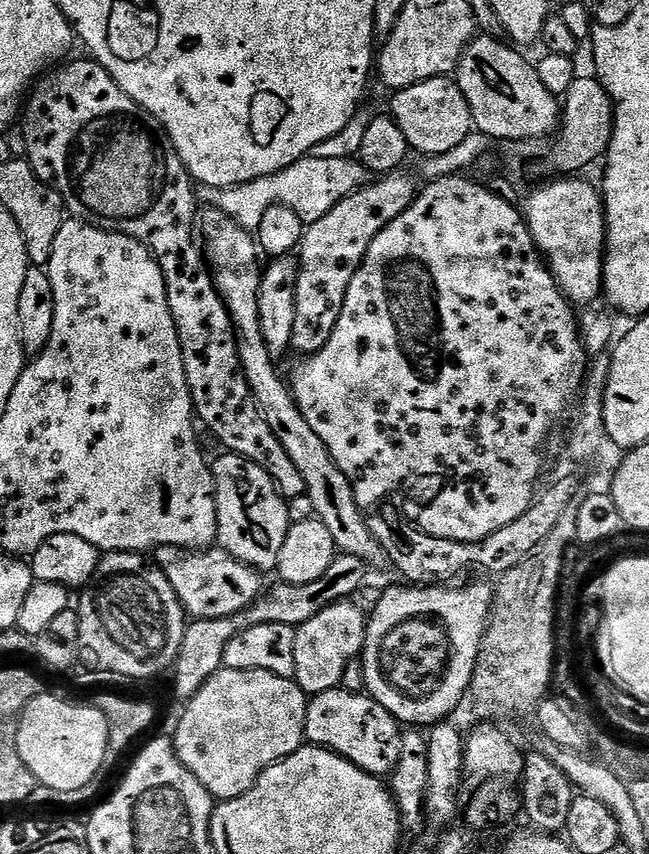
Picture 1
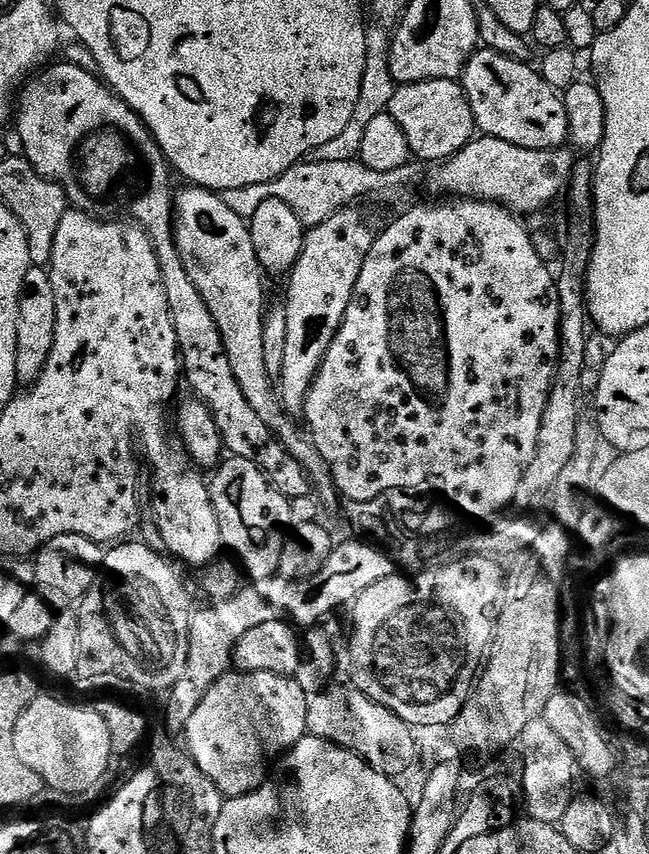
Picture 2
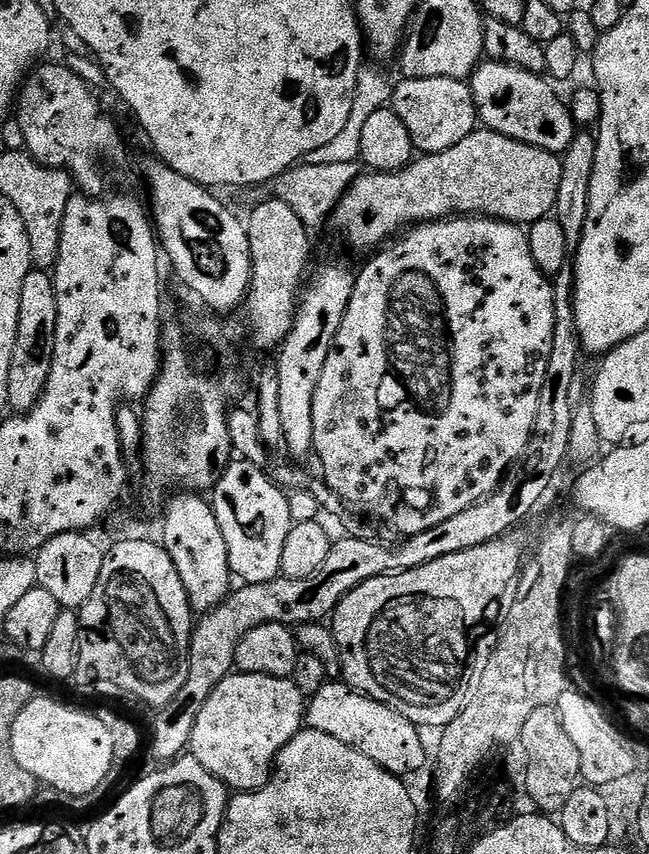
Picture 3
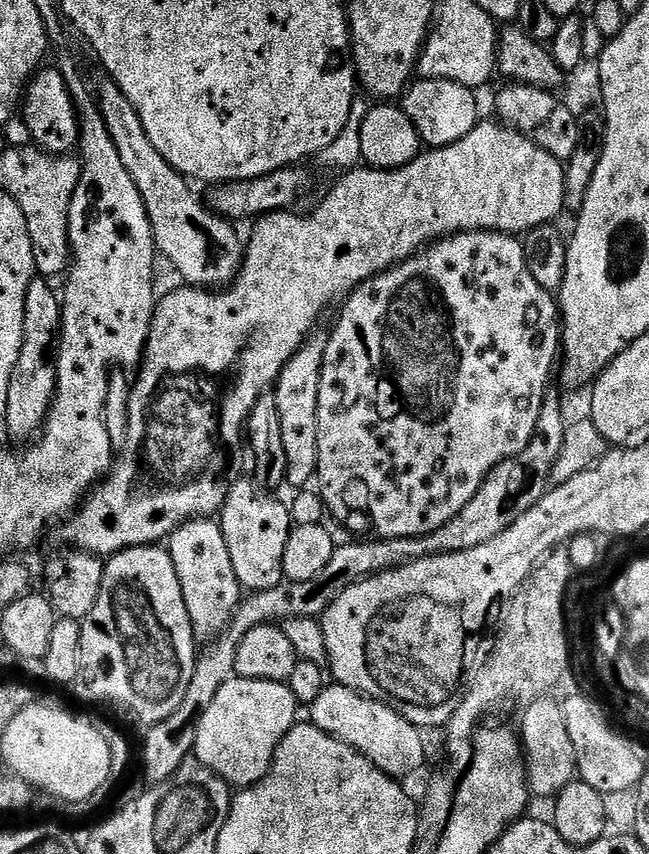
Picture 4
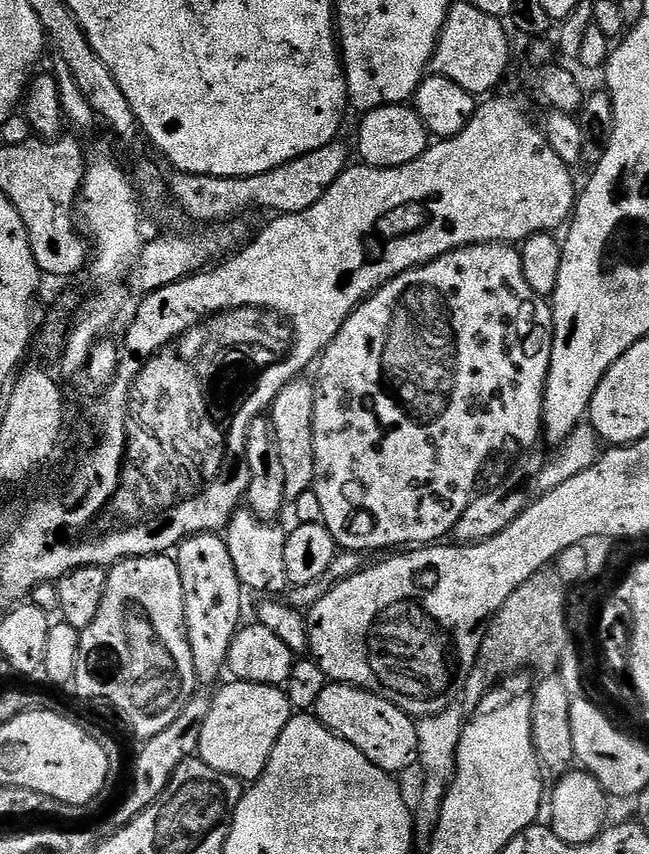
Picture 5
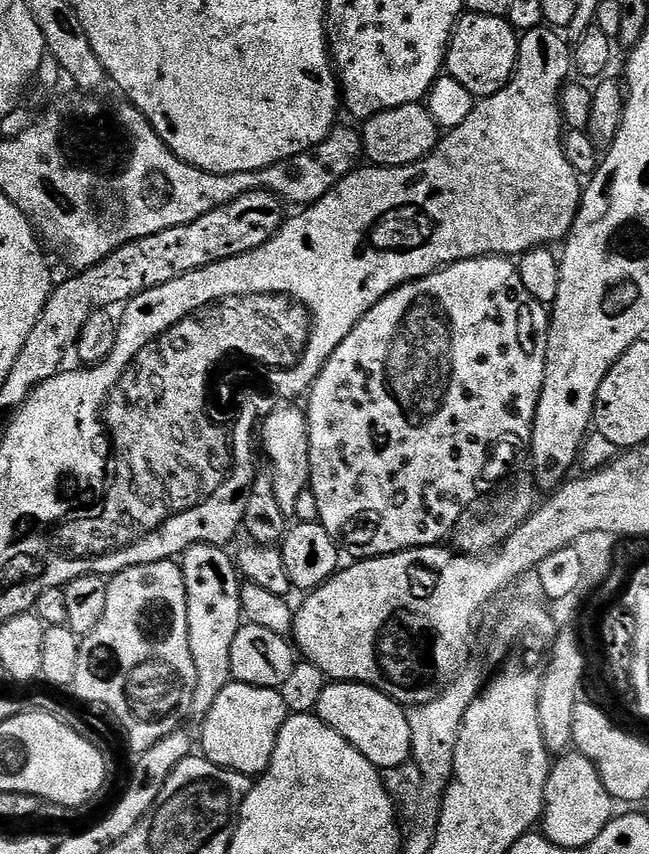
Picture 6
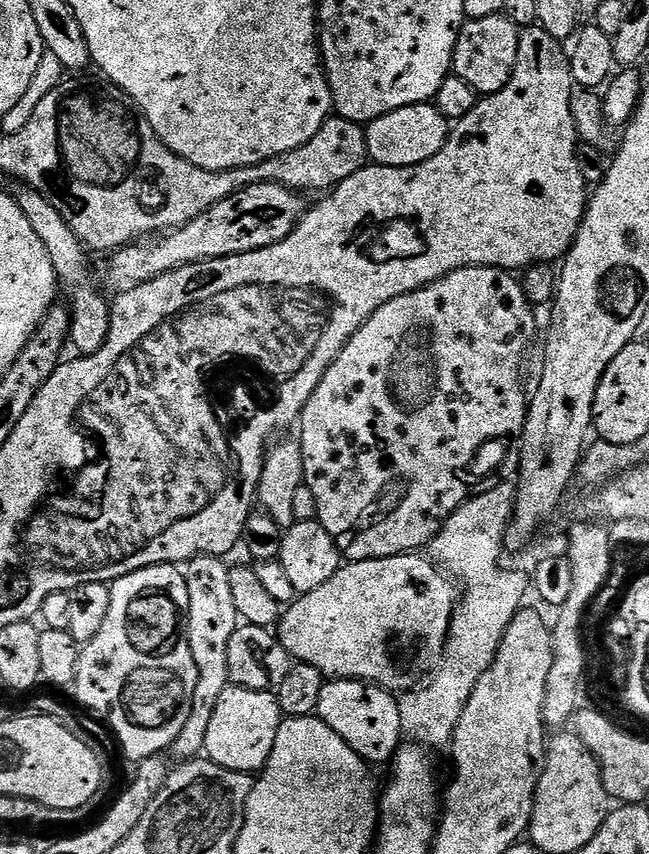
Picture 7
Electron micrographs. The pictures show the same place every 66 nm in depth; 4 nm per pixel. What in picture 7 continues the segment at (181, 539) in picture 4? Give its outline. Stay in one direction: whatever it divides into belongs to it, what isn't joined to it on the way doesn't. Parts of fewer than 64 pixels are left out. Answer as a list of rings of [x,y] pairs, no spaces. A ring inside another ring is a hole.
[[[196,556],[183,569],[186,590],[190,590],[186,631],[194,666],[198,666],[198,686],[194,686],[194,702],[190,702],[186,726],[182,726],[182,734],[178,734],[170,749],[171,755],[176,755],[180,762],[197,759],[203,753],[206,729],[210,727],[210,718],[218,706],[218,698],[222,698],[222,690],[230,687],[230,638],[234,638],[242,619],[235,610],[233,592],[230,591],[230,568],[224,563],[218,556]]]

